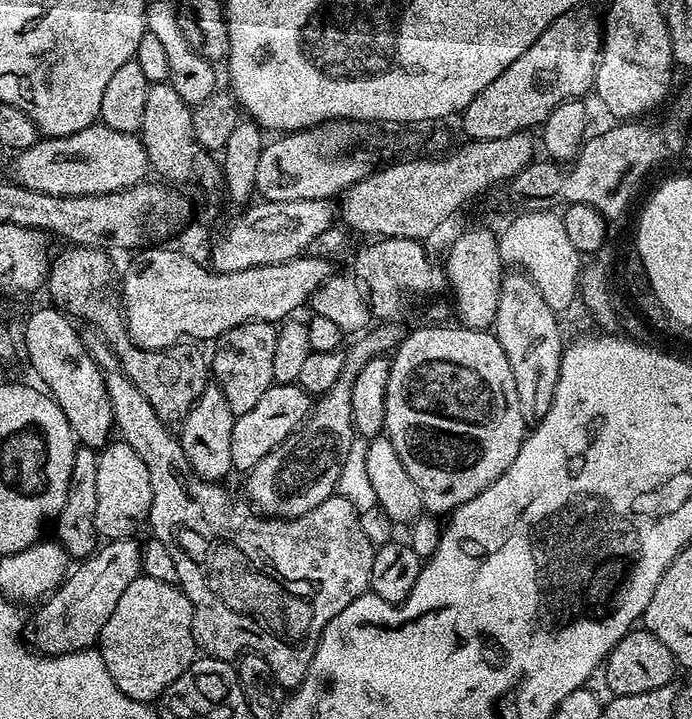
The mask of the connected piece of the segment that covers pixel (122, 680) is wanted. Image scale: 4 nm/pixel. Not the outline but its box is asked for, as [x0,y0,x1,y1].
[98,575,198,702]

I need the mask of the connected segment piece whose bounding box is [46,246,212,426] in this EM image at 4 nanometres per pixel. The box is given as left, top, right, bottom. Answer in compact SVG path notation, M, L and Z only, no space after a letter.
M64 246L64 249L60 253L53 255L51 257L48 266L48 275L46 279L46 289L48 288L48 296L53 305L59 306L69 317L77 318L76 316L81 316L82 319L88 323L95 331L101 332L104 336L105 342L110 346L110 350L114 350L114 354L118 358L118 362L122 366L122 370L126 374L126 378L130 378L130 382L134 382L134 386L138 386L138 390L142 390L142 394L146 398L146 402L150 402L150 406L154 406L154 414L158 414L158 418L163 424L169 426L179 425L186 418L188 411L192 409L194 404L198 402L198 398L202 394L202 390L206 390L210 383L210 377L212 376L212 357L210 355L209 349L203 343L200 342L179 342L173 345L171 348L164 349L142 349L137 346L134 341L131 340L131 336L127 331L127 322L125 320L125 309L122 307L121 297L118 295L118 276L112 273L112 260L107 251L103 248L85 248L85 247L75 247L75 246Z

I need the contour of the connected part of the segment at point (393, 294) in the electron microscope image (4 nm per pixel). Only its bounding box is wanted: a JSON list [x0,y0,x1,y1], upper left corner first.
[354,238,449,321]

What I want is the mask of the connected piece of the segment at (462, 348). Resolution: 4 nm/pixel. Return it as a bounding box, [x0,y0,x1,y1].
[384,328,526,514]

